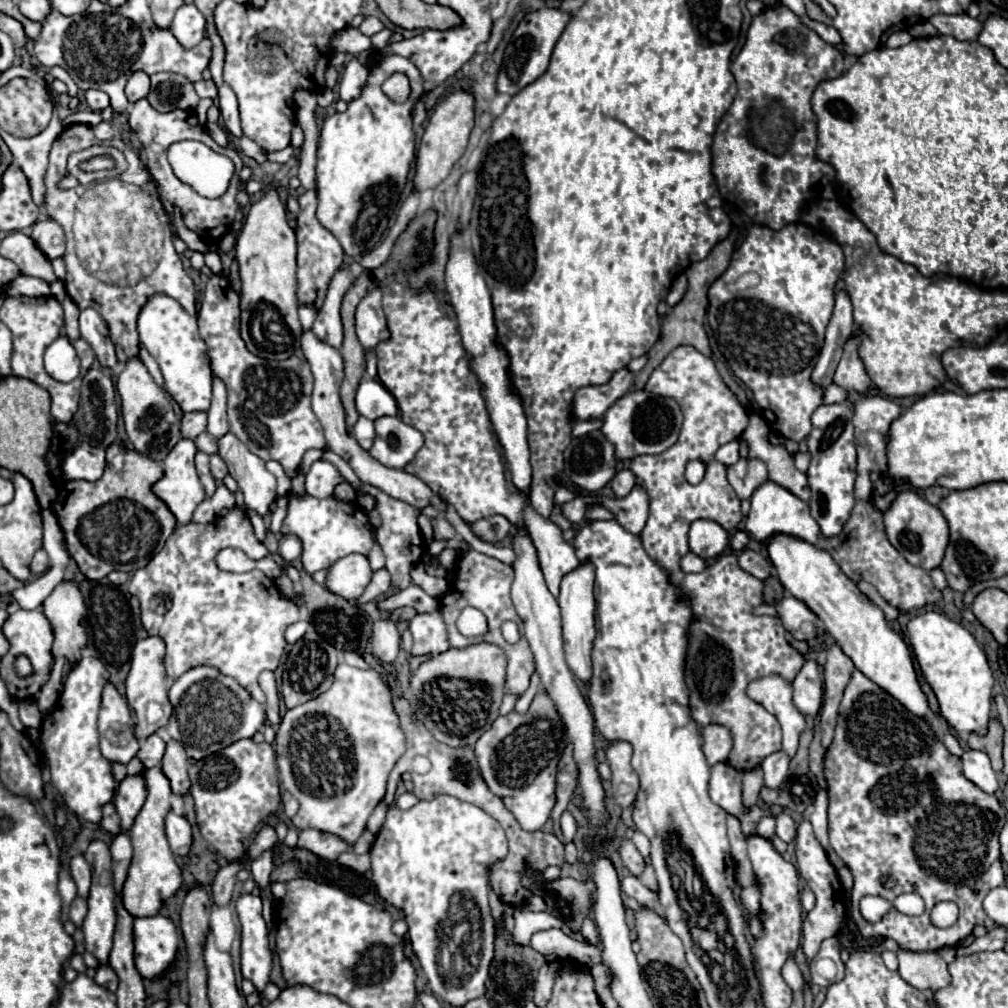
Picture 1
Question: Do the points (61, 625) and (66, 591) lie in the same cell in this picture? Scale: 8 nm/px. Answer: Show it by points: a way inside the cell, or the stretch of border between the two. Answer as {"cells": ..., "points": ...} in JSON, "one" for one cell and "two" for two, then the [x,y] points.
{"cells":"one","points":[[62,608]]}

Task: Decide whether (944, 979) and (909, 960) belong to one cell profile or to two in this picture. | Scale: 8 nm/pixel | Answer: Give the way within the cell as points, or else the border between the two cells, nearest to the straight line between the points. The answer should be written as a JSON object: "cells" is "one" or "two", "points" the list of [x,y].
{"cells":"one","points":[[926,970]]}

